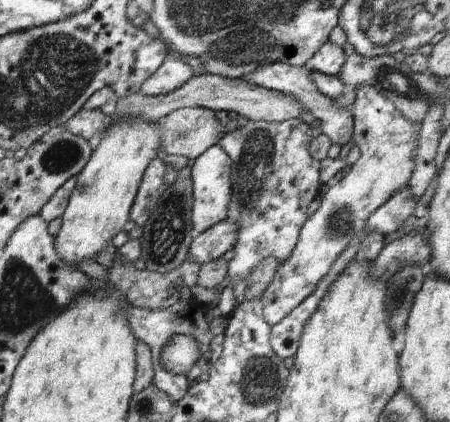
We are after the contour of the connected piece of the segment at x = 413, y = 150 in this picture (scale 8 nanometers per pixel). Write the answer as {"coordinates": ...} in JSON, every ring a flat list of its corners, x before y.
{"coordinates":[[359,87,351,105,353,143,359,147,359,159,337,177,323,195,317,211,303,223,299,241,287,263,279,265,271,285,261,295,265,321,273,327,281,323,299,303,313,295,315,287,327,277,337,257,365,229,367,219,391,199,395,191,409,185,413,175,421,125,405,119,395,105,373,87]]}

